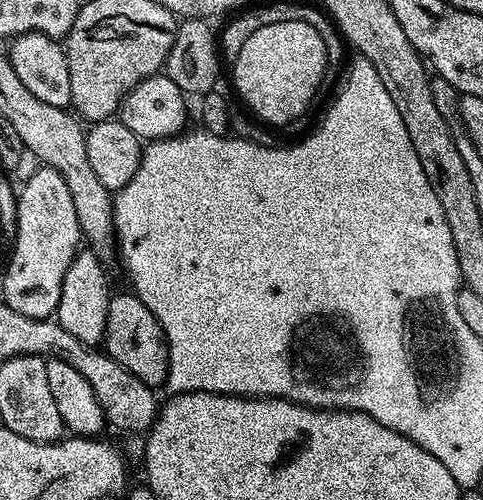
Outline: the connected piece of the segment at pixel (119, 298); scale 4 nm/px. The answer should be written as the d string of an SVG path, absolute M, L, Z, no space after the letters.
M115 292L110 298L104 351L113 361L120 363L120 367L132 371L140 383L151 387L165 384L170 363L166 336L156 315L152 315L152 311L148 311L148 307L144 307L142 300L134 296L133 292Z

